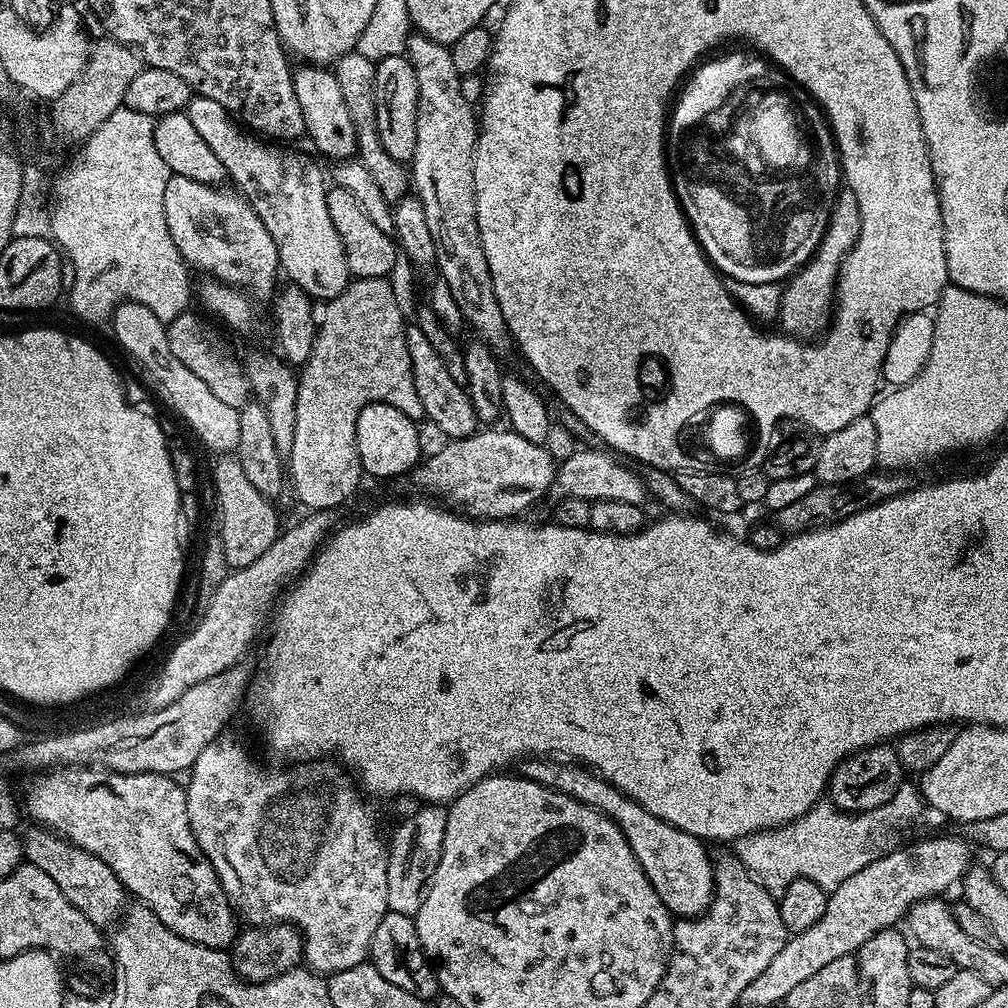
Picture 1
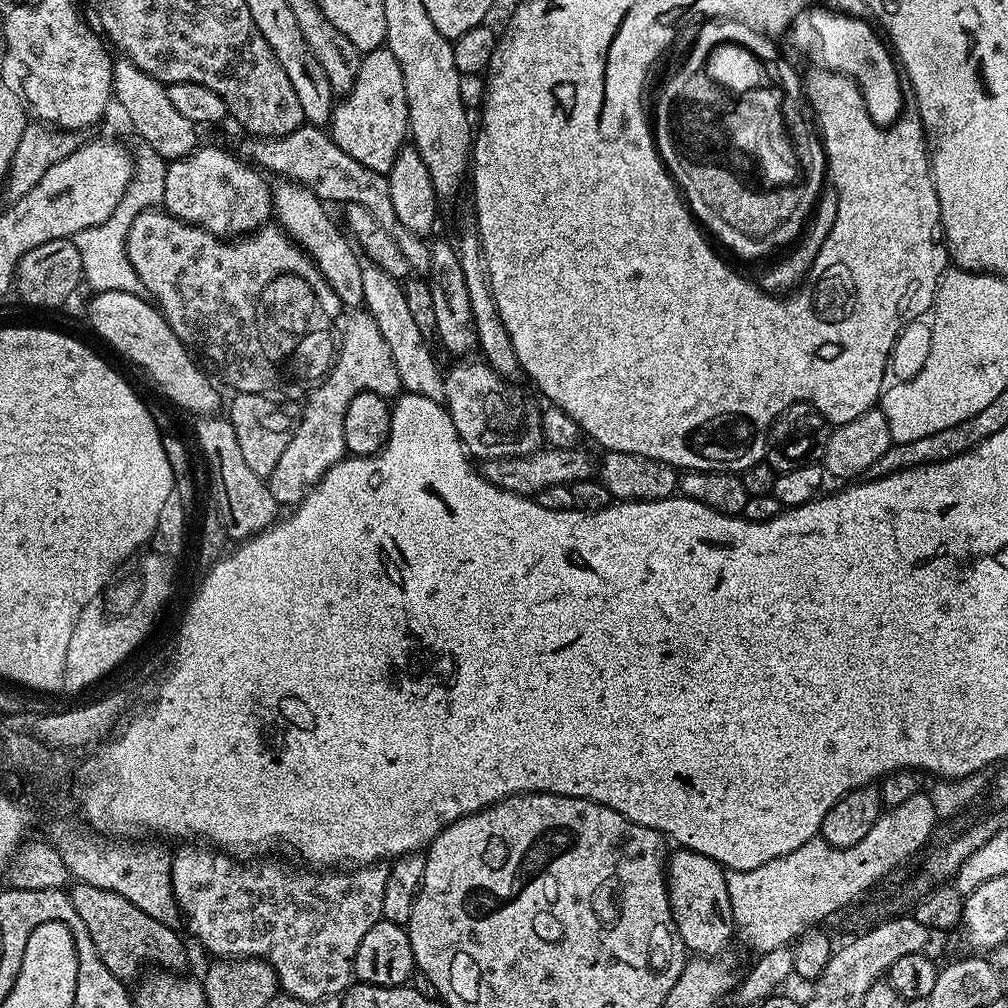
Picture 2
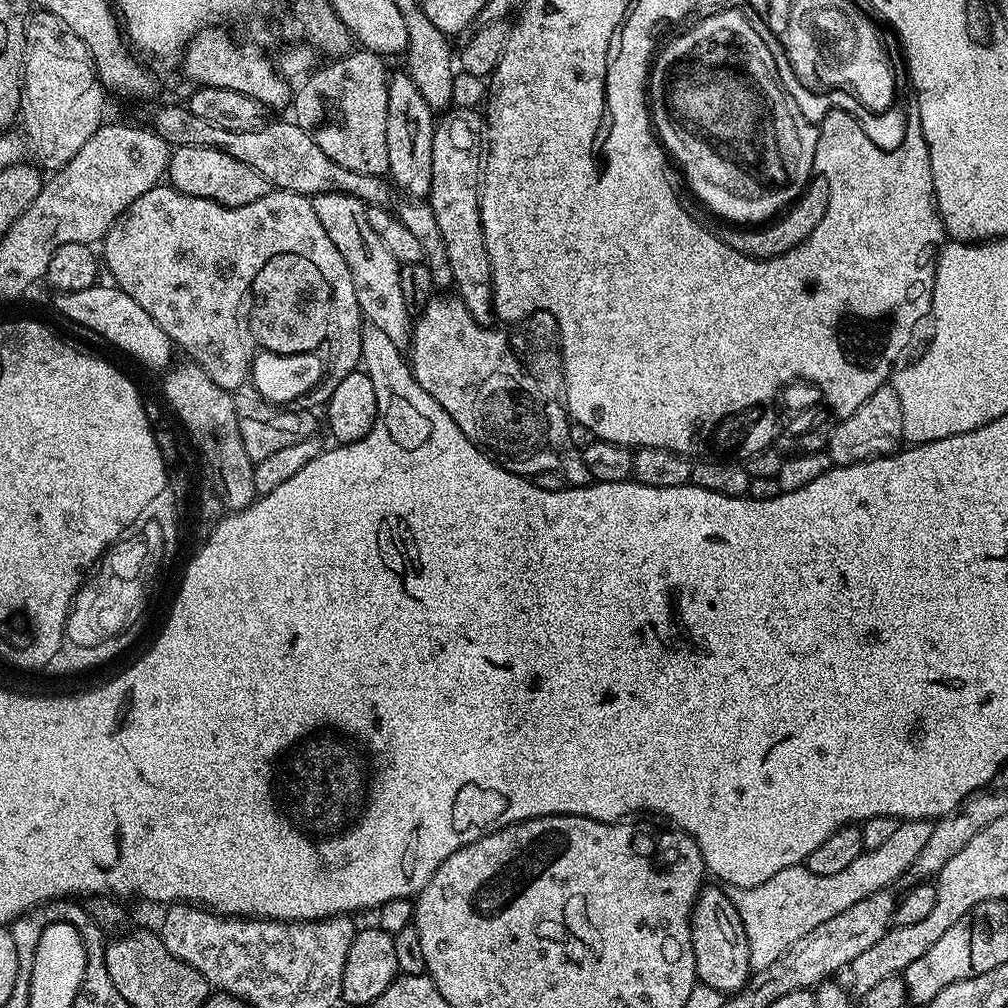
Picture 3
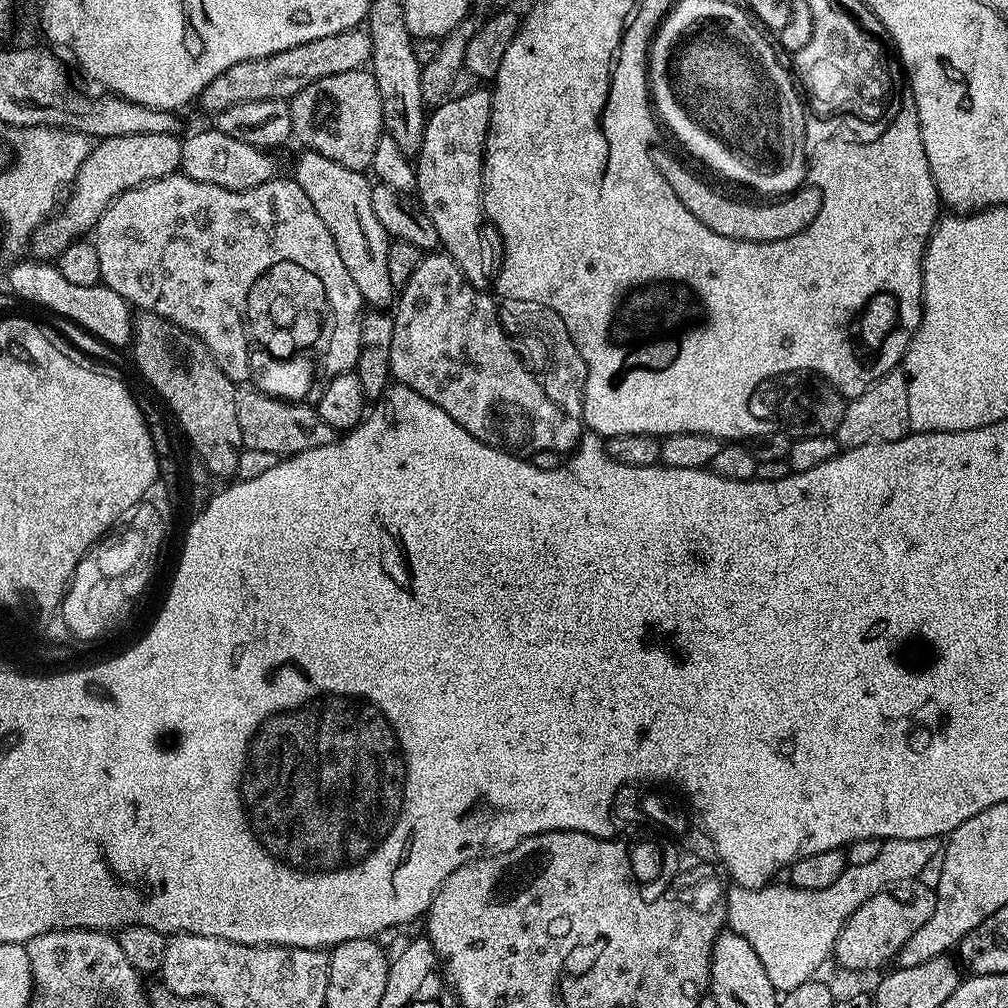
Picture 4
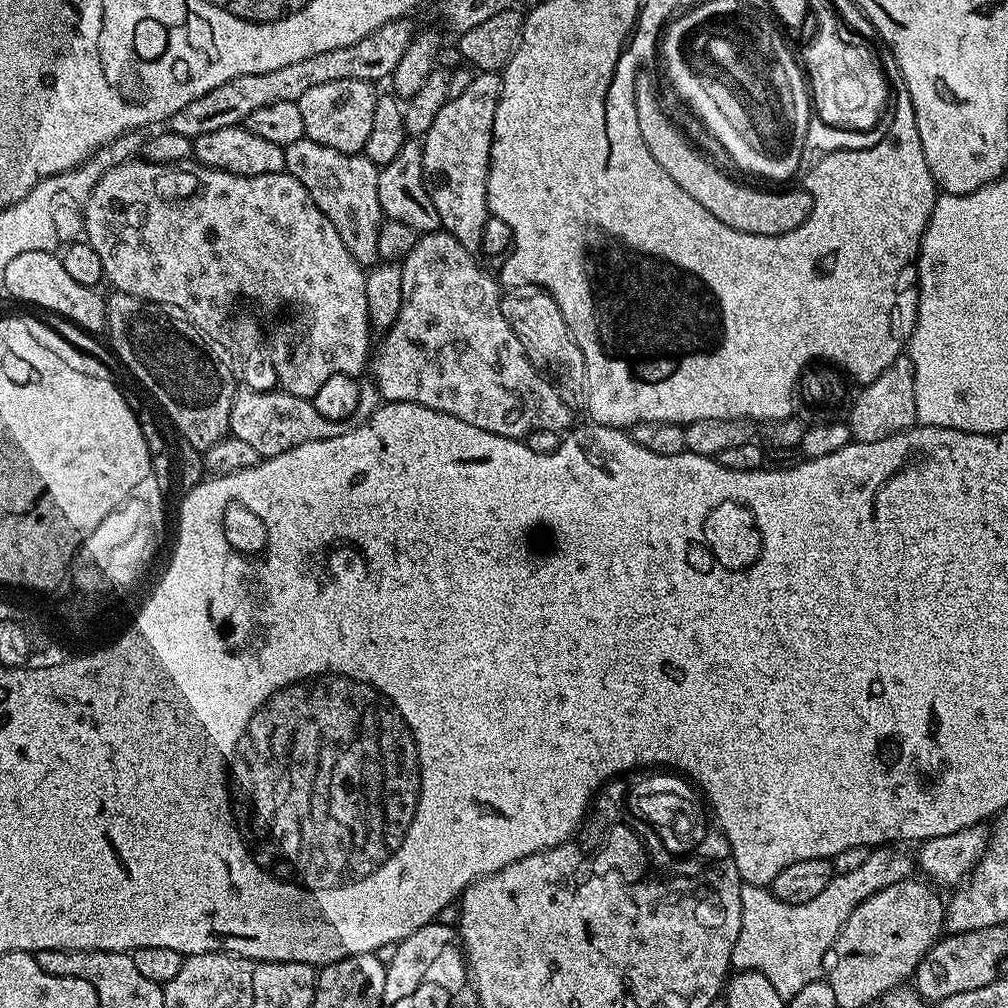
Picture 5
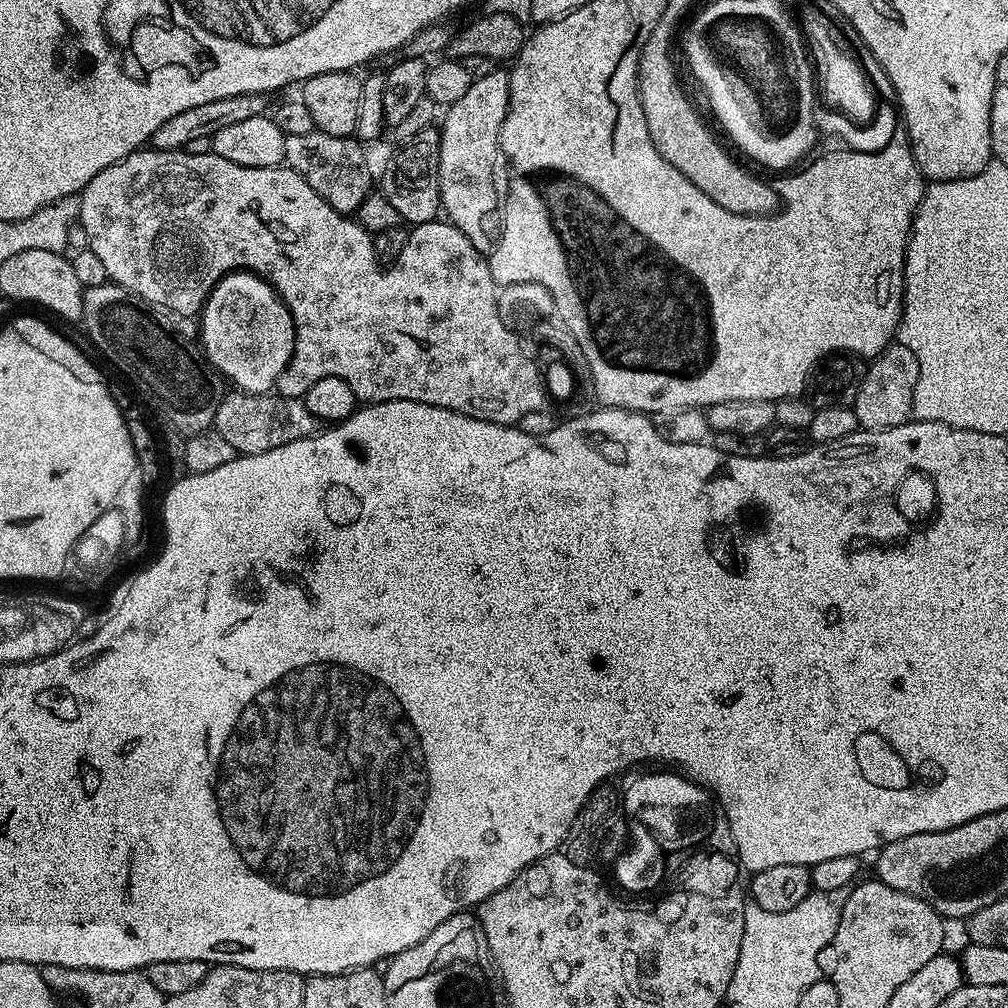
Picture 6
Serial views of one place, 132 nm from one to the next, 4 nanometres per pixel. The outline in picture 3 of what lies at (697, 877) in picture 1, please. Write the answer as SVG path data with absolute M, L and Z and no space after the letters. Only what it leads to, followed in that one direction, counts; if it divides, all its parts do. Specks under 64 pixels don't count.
M715 887L701 888L692 908L694 962L699 983L721 994L731 994L740 991L750 979L750 946L746 942L742 918L738 918L734 902L730 902L723 887Z

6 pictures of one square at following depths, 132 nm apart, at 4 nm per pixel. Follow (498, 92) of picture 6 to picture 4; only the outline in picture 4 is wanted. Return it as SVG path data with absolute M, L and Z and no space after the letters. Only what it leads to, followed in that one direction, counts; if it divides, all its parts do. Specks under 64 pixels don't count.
M477 86L470 94L452 96L443 104L435 105L427 117L424 141L420 154L415 157L416 190L421 209L438 229L440 248L462 270L466 282L481 290L488 290L494 284L494 270L488 266L484 254L484 236L480 233L480 223L485 223L482 189L484 186L484 143L488 137L488 123L492 113L492 93L487 87Z

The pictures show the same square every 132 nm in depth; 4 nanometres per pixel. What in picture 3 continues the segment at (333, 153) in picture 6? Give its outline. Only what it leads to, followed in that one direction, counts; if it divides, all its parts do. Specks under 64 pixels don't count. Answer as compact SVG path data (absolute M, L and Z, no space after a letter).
M341 192L318 194L311 197L311 201L314 214L318 214L318 222L322 222L330 242L338 246L338 254L342 254L342 258L346 258L346 266L350 266L350 278L354 278L354 294L358 294L358 306L363 319L371 327L384 331L392 339L394 346L401 350L407 349L412 338L414 316L408 311L406 298L402 298L402 266L394 258L394 254L386 250L382 238L374 234L364 201Z

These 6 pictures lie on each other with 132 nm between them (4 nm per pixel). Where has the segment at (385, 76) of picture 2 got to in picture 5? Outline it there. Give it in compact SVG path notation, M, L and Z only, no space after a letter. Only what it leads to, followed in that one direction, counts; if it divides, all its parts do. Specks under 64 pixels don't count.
M332 81L312 86L298 101L305 137L339 152L363 153L370 126L374 126L377 95L377 89L366 81Z

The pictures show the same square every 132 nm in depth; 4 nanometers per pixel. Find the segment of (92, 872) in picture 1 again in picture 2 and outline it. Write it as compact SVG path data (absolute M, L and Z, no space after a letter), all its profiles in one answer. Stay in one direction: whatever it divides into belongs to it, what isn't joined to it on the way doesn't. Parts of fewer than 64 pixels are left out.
M76 882L71 885L70 895L74 910L78 910L78 918L82 918L82 922L86 922L86 930L90 930L98 958L106 962L106 970L119 980L135 981L149 966L159 966L173 974L187 969L184 967L188 964L188 952L175 927L150 918L150 914L142 914L142 910L134 906L134 902L126 902L122 894L102 890L98 886Z

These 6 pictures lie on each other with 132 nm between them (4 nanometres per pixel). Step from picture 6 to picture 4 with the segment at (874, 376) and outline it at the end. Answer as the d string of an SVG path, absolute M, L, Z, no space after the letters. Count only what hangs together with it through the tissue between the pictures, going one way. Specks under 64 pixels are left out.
M893 370L875 380L861 396L848 400L848 408L842 414L834 433L841 449L857 448L878 442L894 442L910 432L910 394L908 378L903 371Z

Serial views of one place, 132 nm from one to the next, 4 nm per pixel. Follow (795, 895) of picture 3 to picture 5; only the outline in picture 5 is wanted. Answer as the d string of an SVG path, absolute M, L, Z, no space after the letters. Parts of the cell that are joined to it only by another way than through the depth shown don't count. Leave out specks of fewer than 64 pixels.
M873 847L862 866L857 866L851 874L833 875L830 886L826 886L822 894L810 898L810 902L787 904L773 896L767 887L741 883L742 926L732 951L732 968L761 972L770 978L770 986L785 998L821 979L826 957L846 918L850 918L870 894L878 894L878 890L886 890L886 886L894 886L894 882L902 882L913 875L913 857L911 860L896 848L899 847Z

